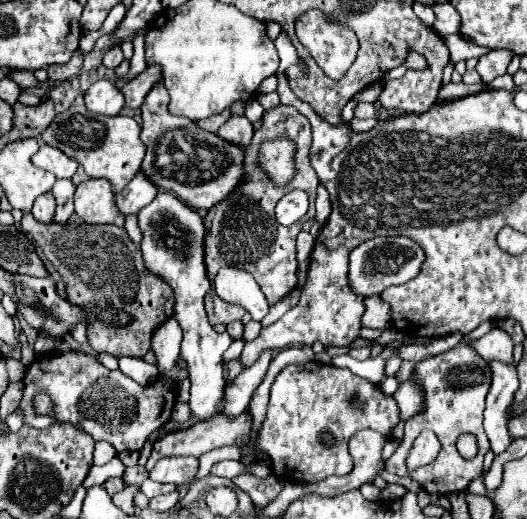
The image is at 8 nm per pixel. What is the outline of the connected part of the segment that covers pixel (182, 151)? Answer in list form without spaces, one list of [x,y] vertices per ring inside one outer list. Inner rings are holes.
[[[158,84],[146,96],[142,110],[142,140],[146,144],[146,158],[142,172],[162,190],[176,194],[186,206],[198,210],[210,210],[218,202],[226,200],[246,180],[244,154],[246,148],[220,138],[214,132],[202,130],[196,122],[184,116],[172,116],[168,110],[166,88]]]

